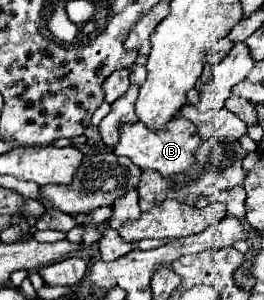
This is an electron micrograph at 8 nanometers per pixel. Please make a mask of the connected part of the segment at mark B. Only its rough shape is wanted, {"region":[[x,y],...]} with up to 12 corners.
{"region":[[184,117],[158,133],[124,123],[114,153],[164,177],[192,167],[202,139]]}

